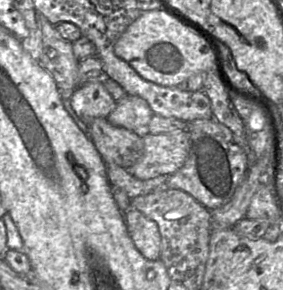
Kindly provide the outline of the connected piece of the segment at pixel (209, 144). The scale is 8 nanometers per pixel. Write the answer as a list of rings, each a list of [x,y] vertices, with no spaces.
[[[215,118],[187,122],[186,130],[190,136],[187,159],[177,172],[167,176],[165,188],[182,190],[212,211],[229,202],[250,164],[244,150],[235,143],[231,130]]]

